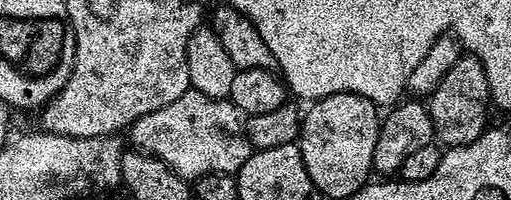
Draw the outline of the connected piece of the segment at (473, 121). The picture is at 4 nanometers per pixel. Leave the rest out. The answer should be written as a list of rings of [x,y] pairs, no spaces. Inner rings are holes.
[[[462,55],[459,58],[428,97],[428,108],[434,124],[434,136],[443,146],[467,145],[488,128],[486,112],[492,109],[492,98],[484,67],[477,57]]]

